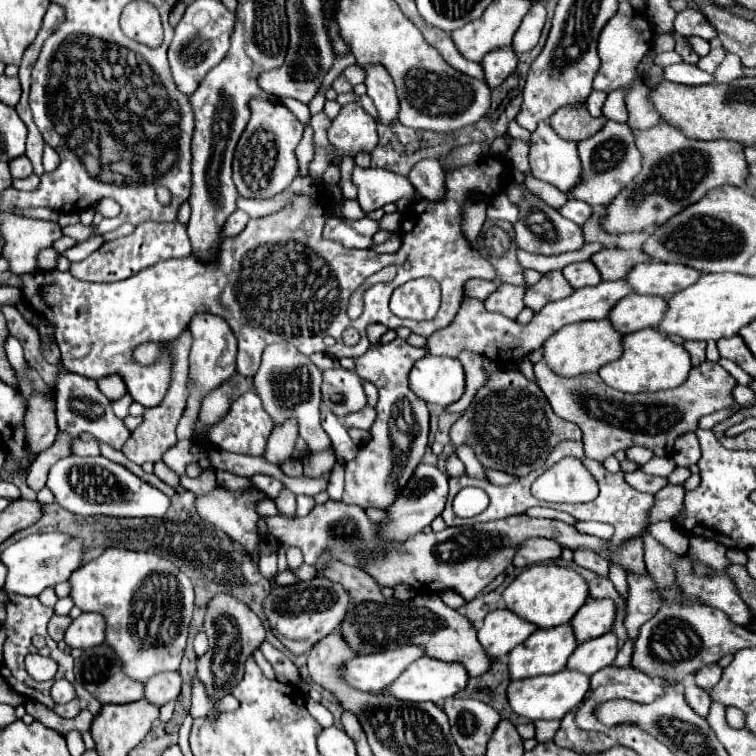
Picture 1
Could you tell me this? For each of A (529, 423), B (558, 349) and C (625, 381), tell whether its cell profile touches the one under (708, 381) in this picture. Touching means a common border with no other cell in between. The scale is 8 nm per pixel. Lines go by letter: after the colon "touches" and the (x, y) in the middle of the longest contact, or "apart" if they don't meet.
A: touches (558, 414)
B: touches (565, 376)
C: touches (641, 392)

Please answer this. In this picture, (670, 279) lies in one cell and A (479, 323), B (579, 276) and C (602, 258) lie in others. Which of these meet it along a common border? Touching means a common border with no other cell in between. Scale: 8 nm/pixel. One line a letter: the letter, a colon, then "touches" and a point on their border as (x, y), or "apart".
A: touches (629, 285)
B: apart
C: touches (634, 266)

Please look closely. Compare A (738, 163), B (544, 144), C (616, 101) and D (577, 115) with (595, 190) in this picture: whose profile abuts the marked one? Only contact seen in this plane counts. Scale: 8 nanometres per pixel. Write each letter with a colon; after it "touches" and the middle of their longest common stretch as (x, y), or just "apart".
A: touches (637, 173)
B: touches (582, 169)
C: touches (616, 121)
D: touches (594, 134)

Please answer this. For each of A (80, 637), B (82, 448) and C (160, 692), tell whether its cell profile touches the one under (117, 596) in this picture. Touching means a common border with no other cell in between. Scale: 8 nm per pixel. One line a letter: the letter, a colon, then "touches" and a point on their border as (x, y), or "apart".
A: touches (104, 621)
B: apart
C: touches (159, 673)

